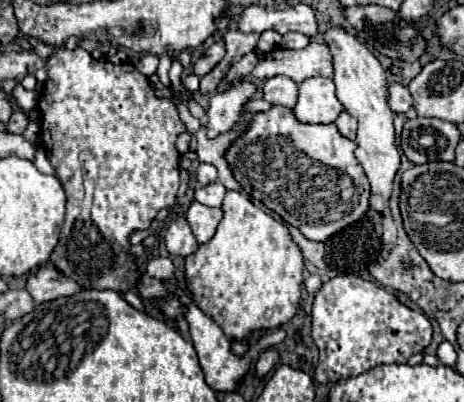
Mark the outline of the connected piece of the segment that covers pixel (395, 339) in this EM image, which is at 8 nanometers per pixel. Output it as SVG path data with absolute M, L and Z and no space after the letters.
M337 275L323 283L323 287L315 295L311 319L313 341L319 349L319 365L315 369L315 379L319 383L357 377L359 373L369 371L381 363L407 363L411 355L423 353L433 341L433 327L423 313L409 309L393 293L385 291L373 281L365 281L355 275Z

